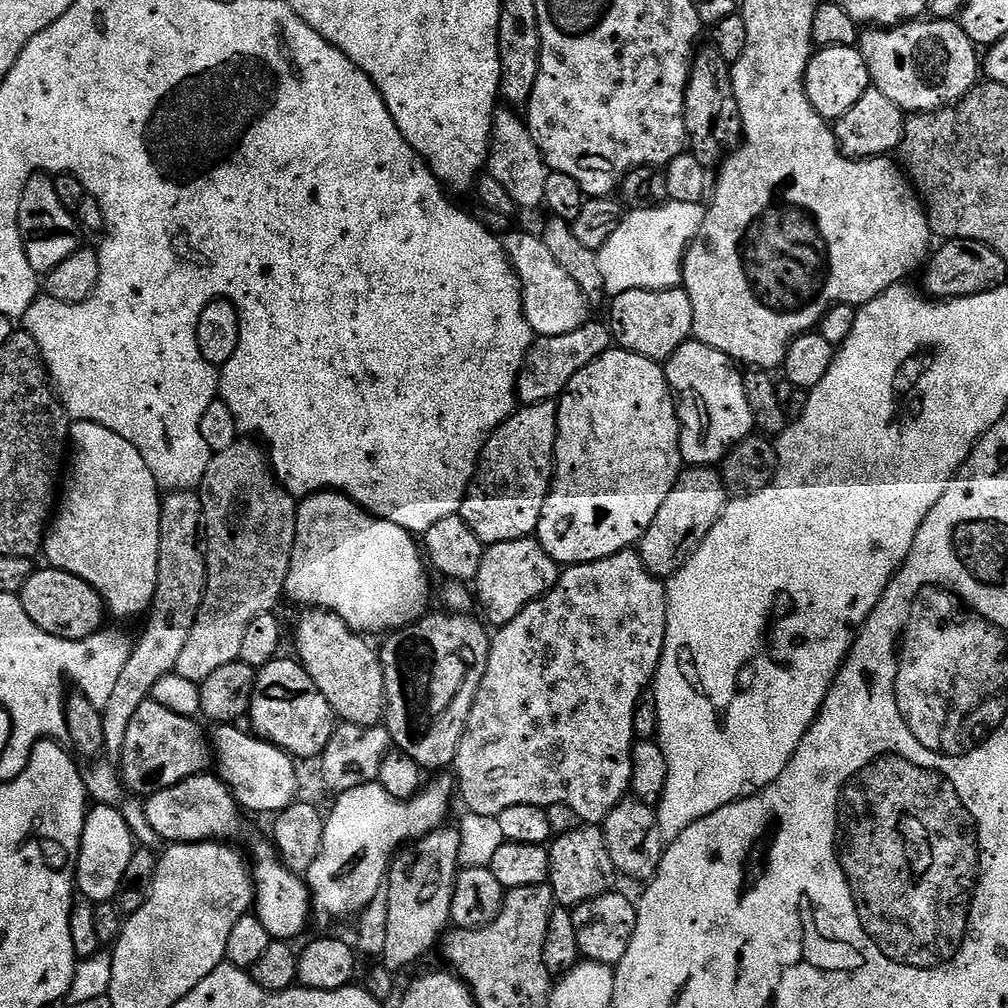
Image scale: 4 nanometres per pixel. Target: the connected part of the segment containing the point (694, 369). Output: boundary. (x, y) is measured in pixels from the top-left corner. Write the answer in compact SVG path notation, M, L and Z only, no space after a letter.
M689 338L663 365L668 387L678 401L680 455L688 466L716 466L735 444L753 435L750 402L746 402L744 372L722 350Z

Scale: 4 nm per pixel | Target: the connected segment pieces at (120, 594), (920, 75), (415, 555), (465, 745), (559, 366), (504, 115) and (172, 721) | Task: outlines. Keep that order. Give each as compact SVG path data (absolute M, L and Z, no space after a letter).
M85 420L73 423L70 428L70 471L58 511L44 537L43 555L48 555L47 563L51 567L61 568L94 586L111 615L113 612L120 620L143 617L152 607L154 590L158 586L161 503L162 492L154 474L150 474L150 466L142 462L142 454L138 454L133 444L126 442L126 438L118 438L114 430L106 430L101 424Z
M925 18L895 26L872 26L859 33L858 47L866 58L871 87L882 90L882 94L905 114L936 112L955 104L977 87L976 75L979 77L982 72L977 45L952 18Z
M317 490L313 496L305 496L299 501L296 510L296 537L294 538L294 550L290 558L290 570L286 578L284 587L287 599L293 600L296 604L304 604L308 610L327 610L333 612L338 618L342 618L352 627L353 632L369 634L368 632L384 632L391 634L401 628L408 627L409 624L416 623L429 611L428 608L428 576L424 573L426 560L422 555L421 545L417 537L411 532L402 530L402 526L394 526L394 522L386 522L382 518L372 515L372 513L361 508L350 497L343 492L335 490Z
M625 550L614 554L610 558L602 558L601 560L595 560L594 562L586 562L585 564L574 564L565 567L560 573L560 581L552 588L550 592L541 600L535 600L530 606L526 606L526 610L522 610L522 614L518 614L518 618L514 618L503 628L499 629L491 637L490 647L488 650L488 661L486 662L486 674L482 678L482 682L478 686L478 694L474 698L474 706L470 710L468 715L468 721L464 727L464 733L462 738L458 742L456 747L456 758L454 761L454 780L458 785L458 796L464 799L464 808L469 812L480 815L488 816L500 816L502 810L506 810L510 806L538 806L539 808L547 809L555 804L561 804L562 806L570 806L570 810L574 810L574 814L585 825L588 826L600 826L603 825L604 820L610 814L610 810L614 810L614 806L618 806L629 795L632 786L632 745L634 743L634 710L636 709L636 703L640 700L640 697L645 695L649 691L650 685L655 681L656 671L660 665L660 659L662 658L662 650L664 649L664 643L666 642L666 622L668 621L668 589L665 581L661 577L650 574L650 570L646 570L646 566L642 562L639 551Z
M585 322L578 330L570 330L570 334L536 336L533 339L524 365L520 367L520 377L516 379L516 399L521 405L555 401L563 396L570 378L574 378L578 370L590 366L590 362L609 352L614 344L611 327L607 323L592 323Z
M500 110L492 120L492 147L488 153L487 171L498 180L500 186L510 194L517 209L540 208L546 194L546 178L549 167L545 164L527 123L515 116L515 111Z
M151 698L138 706L138 714L134 714L130 730L126 730L126 746L122 746L118 757L118 772L124 788L137 797L147 798L192 776L207 773L210 740L196 723L193 717L174 714L174 710L158 706L158 702Z

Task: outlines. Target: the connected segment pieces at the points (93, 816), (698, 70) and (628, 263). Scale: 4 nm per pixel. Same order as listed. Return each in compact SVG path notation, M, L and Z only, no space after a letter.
M110 804L89 807L80 839L80 857L76 859L76 887L79 895L93 902L108 902L115 897L134 851L134 837L123 811Z
M701 47L692 61L684 99L684 117L691 155L696 156L698 162L702 162L702 166L709 170L723 164L744 139L744 123L738 110L738 98L734 98L732 70L716 48Z
M673 200L657 208L631 209L620 221L618 230L610 234L610 242L606 242L598 253L605 293L613 297L626 290L677 287L682 280L684 256L700 234L705 211L703 203Z

